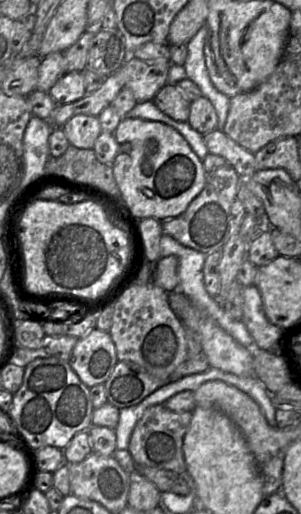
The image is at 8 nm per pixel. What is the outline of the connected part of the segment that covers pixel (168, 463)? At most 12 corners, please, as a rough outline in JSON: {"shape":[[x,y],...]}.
{"shape":[[158,404],[136,423],[137,466],[186,472],[183,440],[192,412]]}

